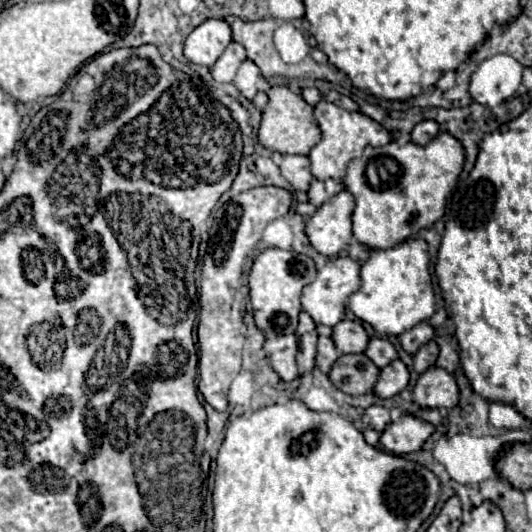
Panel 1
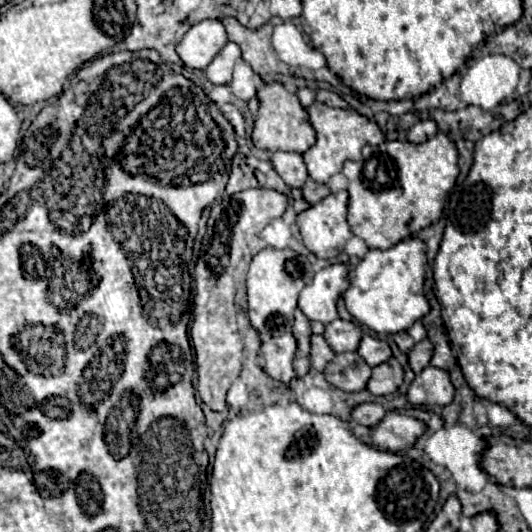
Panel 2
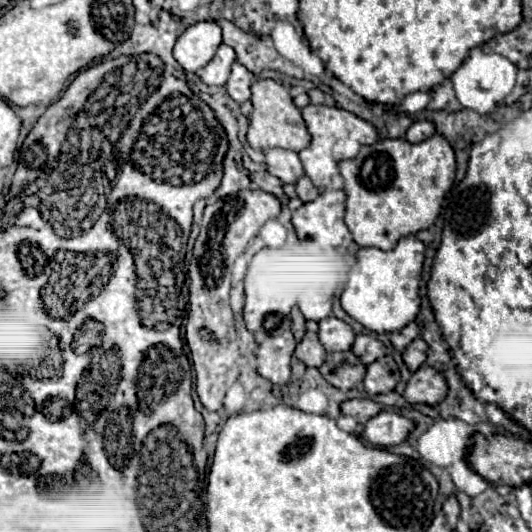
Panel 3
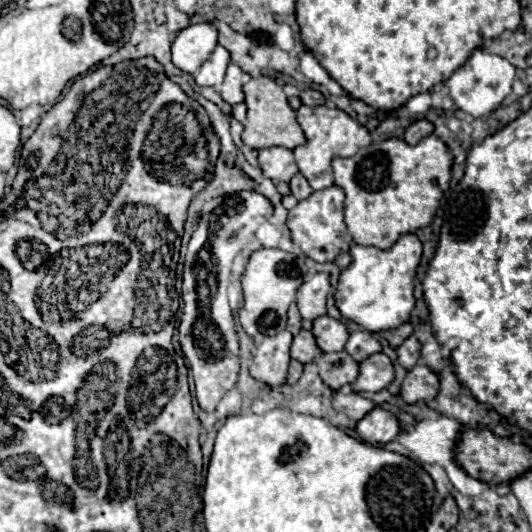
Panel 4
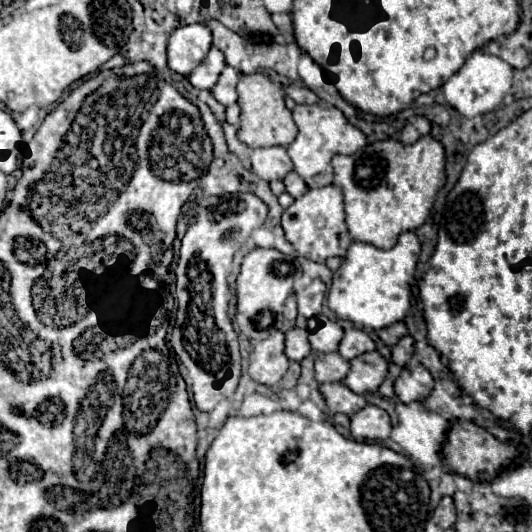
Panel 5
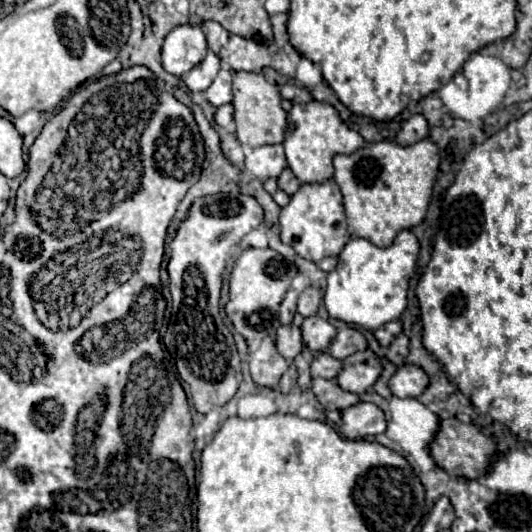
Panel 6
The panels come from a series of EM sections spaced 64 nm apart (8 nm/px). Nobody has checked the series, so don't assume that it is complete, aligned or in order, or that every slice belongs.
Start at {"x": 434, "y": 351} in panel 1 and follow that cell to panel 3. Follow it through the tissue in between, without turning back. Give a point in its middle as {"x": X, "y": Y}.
{"x": 416, "y": 354}

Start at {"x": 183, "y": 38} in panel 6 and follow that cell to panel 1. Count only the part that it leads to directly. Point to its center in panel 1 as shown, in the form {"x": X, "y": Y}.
{"x": 206, "y": 44}

